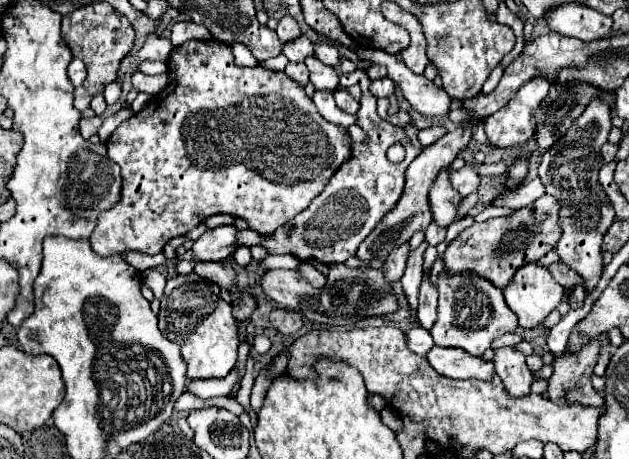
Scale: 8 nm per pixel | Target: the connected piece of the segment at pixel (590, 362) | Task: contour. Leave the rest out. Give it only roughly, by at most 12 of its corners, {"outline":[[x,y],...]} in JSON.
{"outline":[[607,334],[579,354],[553,358],[549,400],[559,406],[597,406],[603,396],[591,376]]}

